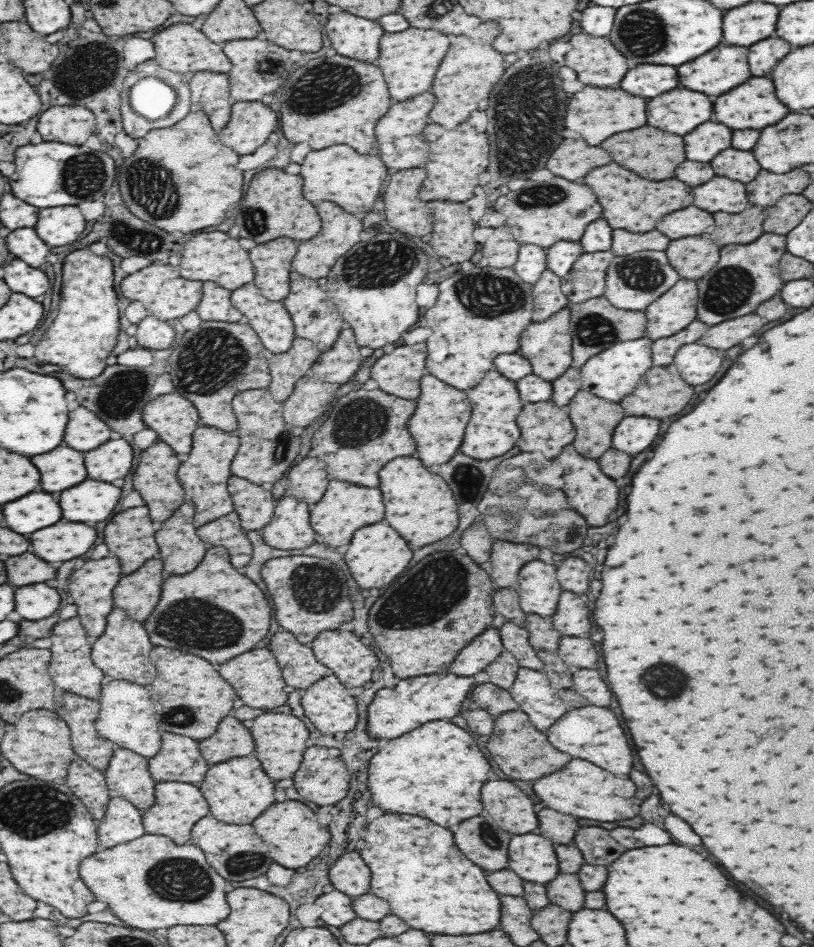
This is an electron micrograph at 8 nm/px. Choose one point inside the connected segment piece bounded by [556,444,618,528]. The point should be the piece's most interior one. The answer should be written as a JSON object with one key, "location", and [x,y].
{"location":[593,494]}

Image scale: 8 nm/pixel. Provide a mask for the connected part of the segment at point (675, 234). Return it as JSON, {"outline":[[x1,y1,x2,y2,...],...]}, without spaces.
{"outline":[[688,206,684,210,676,210,668,216,664,216,658,226,662,234,668,238,684,238,684,236,698,236,714,230,714,218,710,212,704,212,696,206]]}

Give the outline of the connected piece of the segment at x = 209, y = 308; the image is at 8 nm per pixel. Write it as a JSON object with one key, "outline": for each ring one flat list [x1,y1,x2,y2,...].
{"outline":[[212,281,203,283,203,295,196,314,203,321,242,323,245,316,232,304,231,291]]}

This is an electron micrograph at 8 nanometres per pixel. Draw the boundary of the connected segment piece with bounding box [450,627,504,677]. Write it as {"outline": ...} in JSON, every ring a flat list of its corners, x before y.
{"outline":[[490,627,465,646,464,650,460,650,450,666,450,672,460,677,473,677,486,670,503,651,499,629]]}

